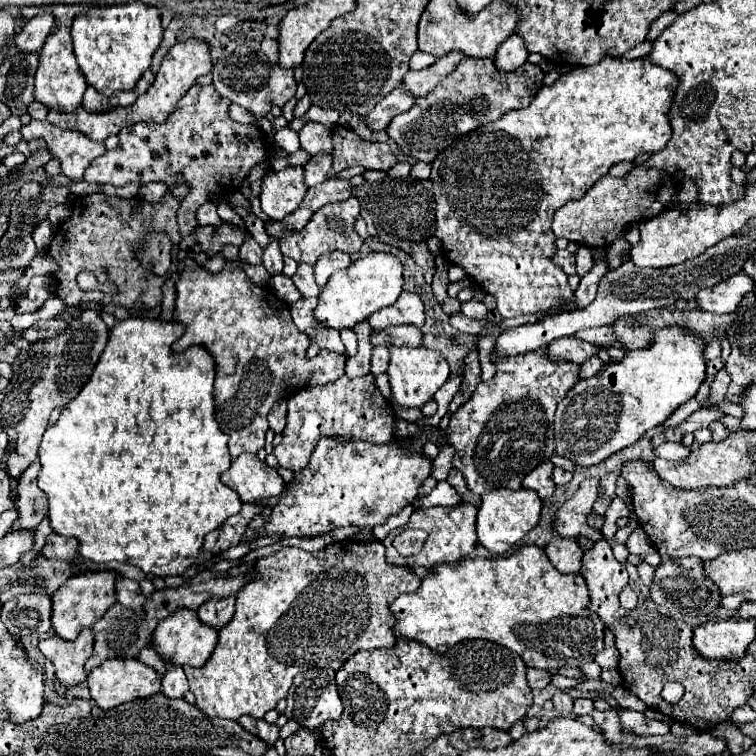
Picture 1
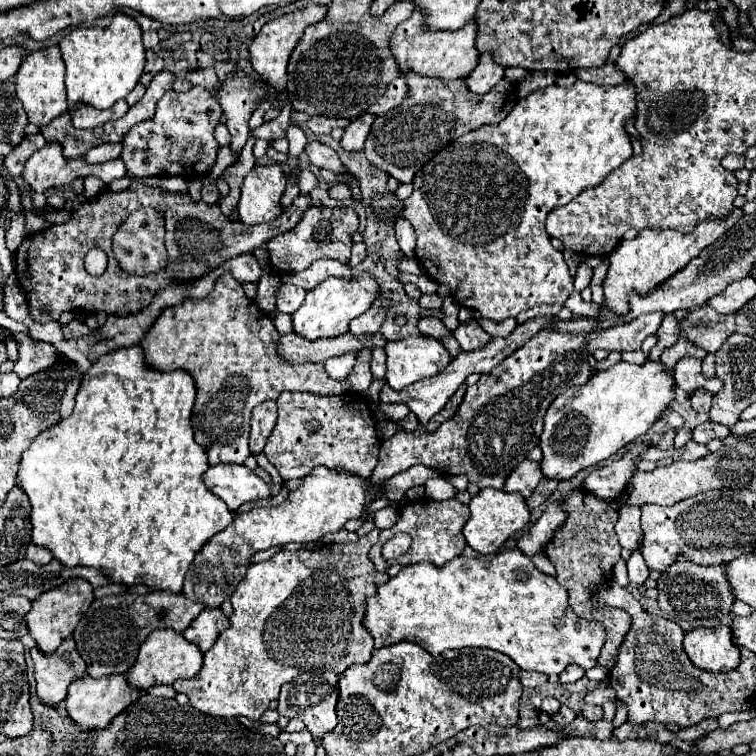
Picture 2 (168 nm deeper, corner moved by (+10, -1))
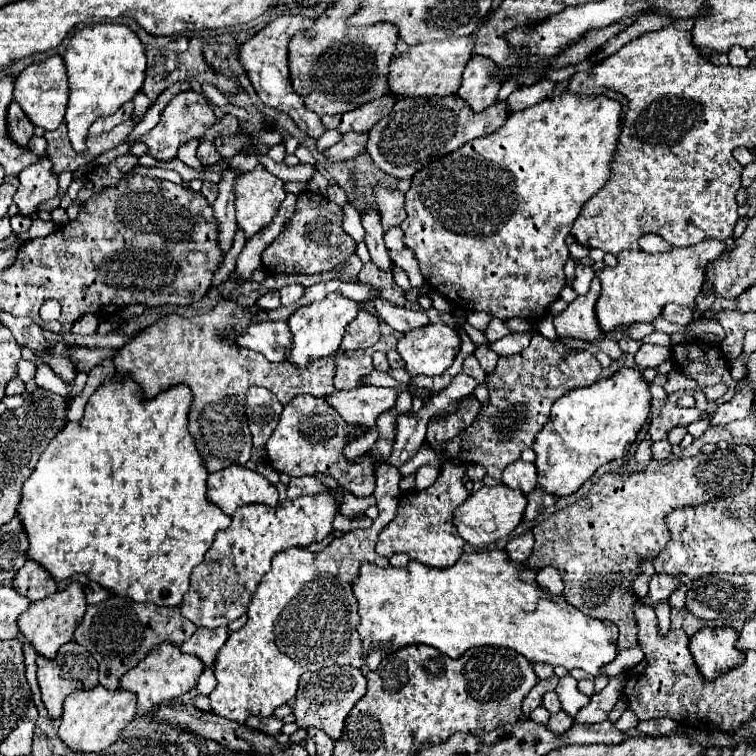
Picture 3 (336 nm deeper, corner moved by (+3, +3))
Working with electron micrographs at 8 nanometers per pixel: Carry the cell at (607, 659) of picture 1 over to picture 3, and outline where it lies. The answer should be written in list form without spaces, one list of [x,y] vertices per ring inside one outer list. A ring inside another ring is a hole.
[[[736,446],[728,450],[716,450],[714,454],[696,454],[692,458],[674,458],[664,462],[658,470],[648,472],[608,472],[600,478],[598,484],[592,486],[590,494],[570,508],[558,510],[548,520],[536,524],[534,532],[534,554],[528,558],[528,568],[542,570],[544,566],[554,566],[560,572],[564,582],[562,596],[574,608],[580,608],[592,618],[604,618],[614,622],[620,628],[618,650],[628,650],[638,646],[638,626],[634,618],[634,606],[644,602],[634,590],[632,582],[640,574],[638,564],[642,560],[654,560],[656,554],[668,544],[670,530],[664,524],[664,518],[684,506],[700,506],[704,502],[712,502],[712,498],[732,498],[746,490],[752,480],[754,470],[754,450],[750,446]]]

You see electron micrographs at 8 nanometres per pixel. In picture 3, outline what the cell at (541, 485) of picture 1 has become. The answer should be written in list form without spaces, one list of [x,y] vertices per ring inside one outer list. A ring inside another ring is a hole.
[[[516,460],[512,466],[504,468],[502,482],[510,488],[518,488],[524,494],[530,494],[536,488],[536,466],[532,462]]]

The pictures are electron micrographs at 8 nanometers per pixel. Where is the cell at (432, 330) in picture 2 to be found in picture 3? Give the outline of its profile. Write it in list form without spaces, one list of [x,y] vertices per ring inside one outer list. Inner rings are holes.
[[[378,294],[372,298],[372,302],[374,302],[374,306],[376,306],[380,318],[382,318],[390,328],[394,328],[394,330],[398,330],[398,332],[402,332],[402,334],[406,334],[406,332],[410,332],[410,330],[414,330],[414,328],[426,326],[426,324],[430,322],[424,310],[396,308],[396,306],[392,306],[390,302],[382,300]]]

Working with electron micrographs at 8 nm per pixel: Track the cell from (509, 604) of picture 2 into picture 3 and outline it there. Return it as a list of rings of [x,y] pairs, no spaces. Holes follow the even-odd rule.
[[[478,550],[472,554],[462,554],[462,558],[452,568],[430,568],[416,560],[410,560],[406,568],[380,568],[376,564],[360,566],[360,574],[352,584],[358,602],[360,626],[358,634],[364,646],[366,666],[362,672],[372,672],[378,668],[384,656],[410,646],[410,644],[426,644],[432,646],[450,658],[460,658],[468,648],[478,646],[504,646],[512,648],[518,654],[526,656],[532,664],[546,662],[552,666],[564,666],[566,670],[580,668],[590,672],[592,676],[600,676],[602,668],[610,664],[616,654],[616,640],[618,630],[612,622],[600,622],[568,606],[562,598],[556,600],[548,596],[536,584],[536,572],[526,564],[510,562],[504,550]]]

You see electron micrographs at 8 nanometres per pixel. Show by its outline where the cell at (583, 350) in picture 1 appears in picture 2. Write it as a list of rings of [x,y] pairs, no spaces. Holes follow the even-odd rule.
[[[653,312],[653,314],[645,314],[629,324],[623,326],[615,326],[615,328],[607,328],[601,330],[601,334],[593,332],[585,342],[589,346],[589,352],[593,354],[597,348],[605,348],[605,350],[639,350],[641,342],[655,334],[657,328],[661,326],[663,314]]]

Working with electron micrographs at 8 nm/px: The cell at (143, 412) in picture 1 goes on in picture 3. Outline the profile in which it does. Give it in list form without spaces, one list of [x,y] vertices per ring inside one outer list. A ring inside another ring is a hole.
[[[116,378],[104,382],[90,396],[90,400],[86,404],[84,418],[78,422],[68,422],[68,426],[52,438],[48,448],[42,452],[36,470],[22,486],[22,498],[20,498],[20,506],[16,508],[16,514],[20,516],[20,522],[22,522],[24,532],[28,536],[26,558],[38,562],[46,572],[50,572],[50,576],[56,582],[62,582],[62,580],[70,578],[72,574],[86,574],[90,580],[98,582],[102,588],[106,588],[114,596],[124,596],[134,602],[154,602],[156,606],[178,606],[182,596],[188,592],[190,574],[192,574],[194,566],[198,566],[204,560],[204,554],[212,546],[216,532],[228,528],[232,522],[230,516],[220,512],[218,506],[214,506],[206,498],[208,470],[206,470],[206,466],[194,446],[194,440],[188,432],[190,402],[192,402],[192,392],[188,386],[182,386],[182,384],[166,390],[166,392],[160,392],[156,398],[148,400],[142,396],[140,386],[130,378],[126,378],[124,382],[116,382]]]

